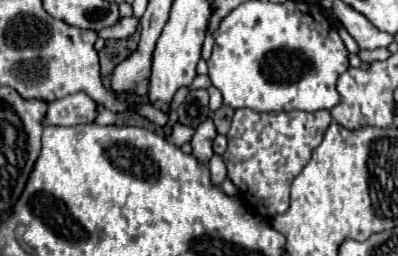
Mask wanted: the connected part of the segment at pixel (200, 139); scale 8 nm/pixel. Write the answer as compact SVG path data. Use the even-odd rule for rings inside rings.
M206 119L194 133L192 137L192 155L198 159L198 163L202 165L208 165L210 157L214 155L212 151L212 141L216 137L216 127L212 123L212 119Z

